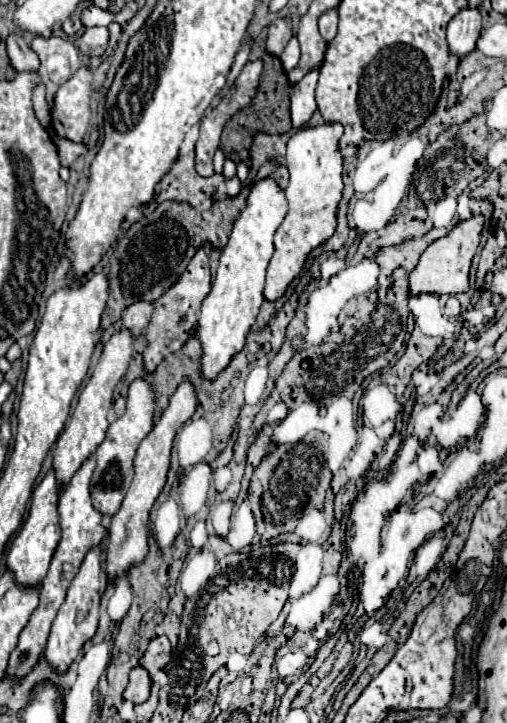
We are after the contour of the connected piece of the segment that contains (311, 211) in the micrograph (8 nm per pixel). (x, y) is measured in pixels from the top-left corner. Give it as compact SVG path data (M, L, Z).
M324 123L320 127L304 127L296 131L288 141L286 169L290 181L286 187L288 213L280 223L274 237L274 257L268 265L264 299L278 301L294 277L300 275L308 255L326 243L336 231L336 211L342 199L342 153L338 151L338 141L342 137L342 127L338 123Z

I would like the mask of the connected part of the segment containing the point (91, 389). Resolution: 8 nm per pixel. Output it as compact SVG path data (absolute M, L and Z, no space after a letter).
M120 329L116 335L112 335L112 339L104 345L102 357L96 365L96 369L92 371L92 377L88 381L88 385L80 391L78 397L78 405L72 413L72 421L70 425L62 431L62 435L56 441L56 449L54 449L54 461L52 461L52 469L56 473L58 485L60 485L60 493L62 489L70 483L72 475L80 469L80 465L96 451L96 447L104 441L104 433L108 429L108 411L112 409L112 391L116 387L116 383L122 379L122 375L128 369L130 357L134 351L134 339L130 335L130 331Z

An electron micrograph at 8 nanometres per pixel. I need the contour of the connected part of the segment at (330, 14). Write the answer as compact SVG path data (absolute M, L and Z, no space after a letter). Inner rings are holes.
M330 9L330 11L326 11L326 13L320 17L318 25L320 25L320 35L324 37L324 41L332 41L332 39L334 39L334 35L336 35L338 11L336 11L336 9Z

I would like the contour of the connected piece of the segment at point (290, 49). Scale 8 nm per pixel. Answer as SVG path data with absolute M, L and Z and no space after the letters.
M292 37L292 39L288 41L288 45L286 45L286 49L280 53L280 61L282 61L284 69L290 71L292 67L296 67L298 59L300 59L300 45L298 45L298 39Z

